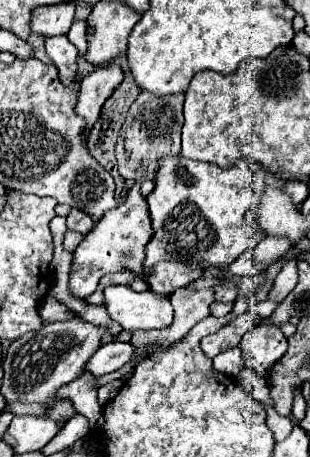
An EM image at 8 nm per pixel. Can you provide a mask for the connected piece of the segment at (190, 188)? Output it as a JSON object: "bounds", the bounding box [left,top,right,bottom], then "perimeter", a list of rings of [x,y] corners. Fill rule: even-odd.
{"bounds":[86,156,264,304],"perimeter":[[[166,156],[156,174],[156,188],[148,196],[148,212],[154,228],[150,244],[146,244],[146,258],[142,262],[142,272],[122,270],[116,274],[106,274],[96,292],[86,298],[90,304],[104,304],[102,290],[110,284],[130,284],[132,280],[150,274],[160,260],[180,260],[182,264],[210,268],[228,266],[242,252],[254,248],[264,232],[248,228],[248,212],[258,204],[260,186],[254,184],[254,172],[248,162],[240,162],[228,170],[210,164],[188,160],[182,156]]]}

